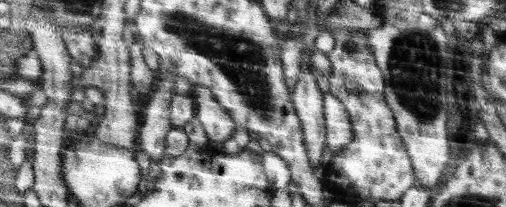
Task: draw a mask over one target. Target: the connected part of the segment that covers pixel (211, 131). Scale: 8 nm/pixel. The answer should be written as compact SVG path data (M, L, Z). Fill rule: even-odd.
M195 85L190 94L197 109L194 116L201 122L207 138L225 142L235 132L237 125L229 116L227 109L215 100L211 89L206 86Z

